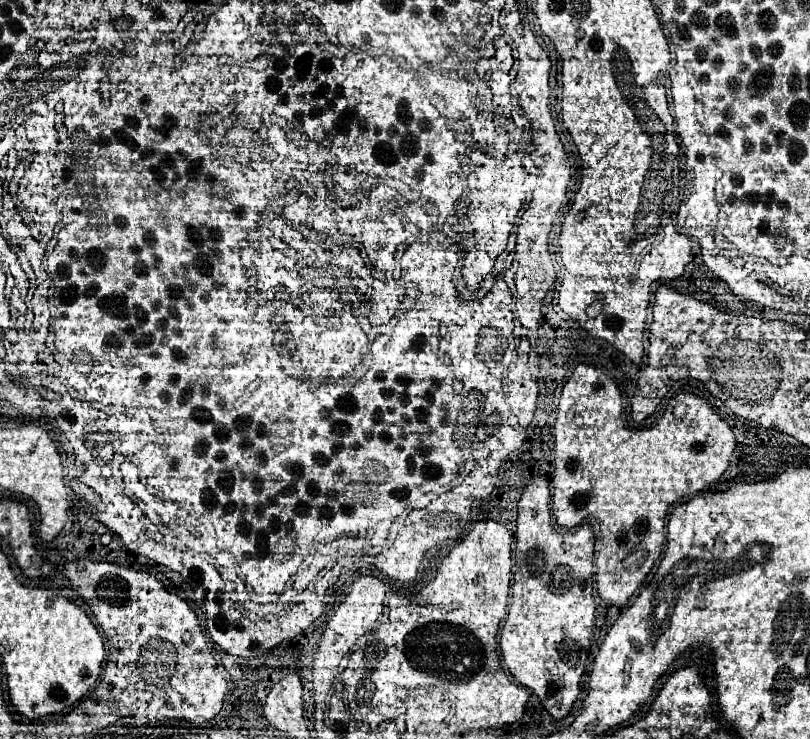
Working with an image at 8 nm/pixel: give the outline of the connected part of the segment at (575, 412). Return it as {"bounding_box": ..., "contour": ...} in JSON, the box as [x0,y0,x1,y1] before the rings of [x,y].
{"bounding_box":[549,364,735,606],"contour":[[[579,364],[561,392],[557,406],[559,416],[553,426],[555,452],[553,478],[549,482],[553,512],[557,524],[563,528],[587,520],[597,524],[601,534],[601,546],[597,552],[597,592],[609,606],[625,606],[653,570],[663,550],[665,516],[669,506],[719,480],[735,450],[735,436],[729,424],[723,422],[703,399],[682,391],[671,400],[674,405],[668,405],[659,418],[655,416],[651,428],[627,428],[621,420],[621,392],[601,370]]]}

